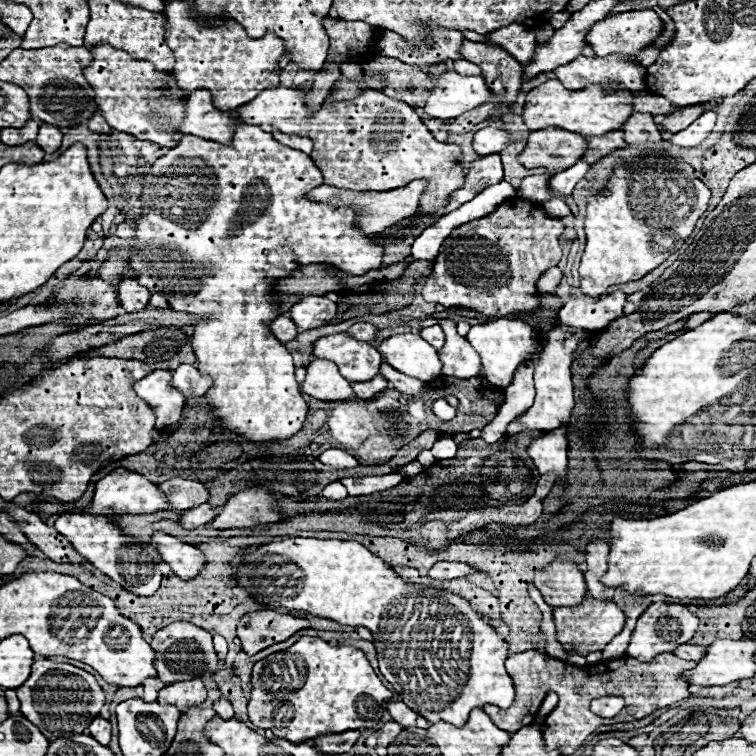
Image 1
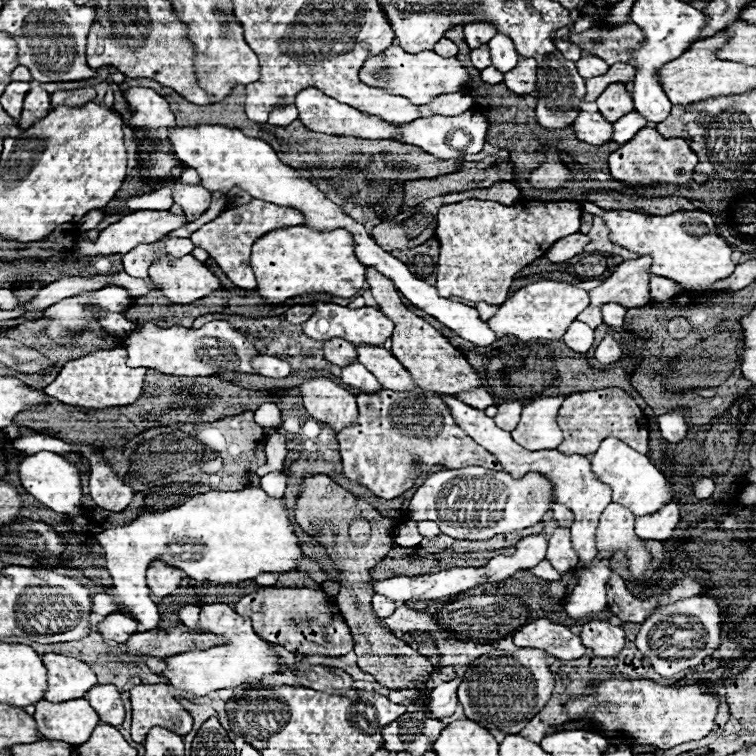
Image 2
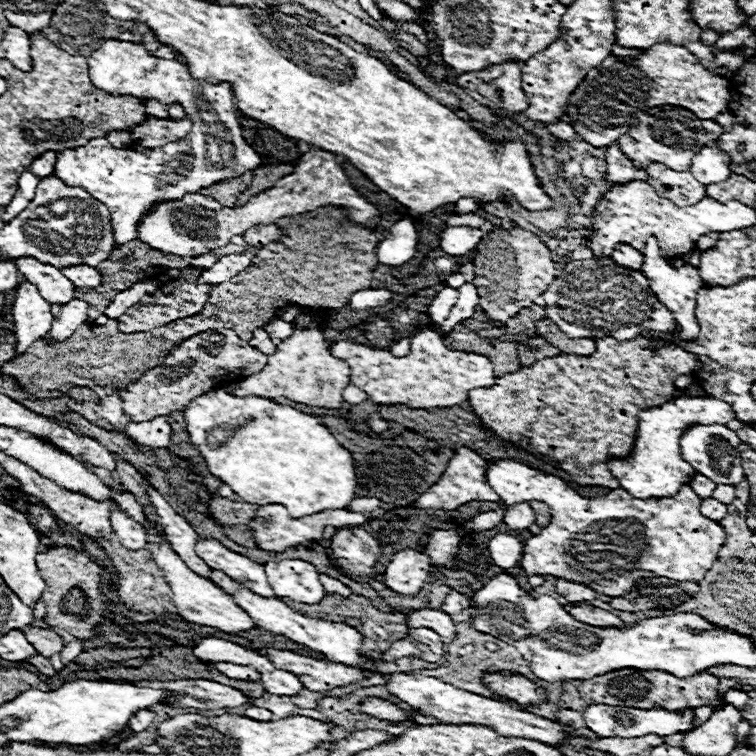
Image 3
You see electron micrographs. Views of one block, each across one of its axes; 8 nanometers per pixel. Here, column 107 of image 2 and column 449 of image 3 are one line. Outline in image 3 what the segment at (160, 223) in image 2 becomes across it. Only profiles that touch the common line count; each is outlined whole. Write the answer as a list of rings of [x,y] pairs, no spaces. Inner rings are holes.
[[[454,226],[444,228],[440,232],[440,248],[450,256],[466,256],[468,252],[476,250],[484,232],[480,228],[470,226]]]

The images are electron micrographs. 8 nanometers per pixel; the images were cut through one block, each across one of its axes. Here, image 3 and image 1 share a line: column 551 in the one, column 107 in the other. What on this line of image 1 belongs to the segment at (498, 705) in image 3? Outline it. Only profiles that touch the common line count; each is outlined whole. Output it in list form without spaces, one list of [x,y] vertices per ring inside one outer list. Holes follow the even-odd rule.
[[[42,658],[42,660],[36,660],[32,664],[30,678],[16,692],[18,692],[20,704],[22,704],[20,712],[34,726],[38,726],[40,732],[50,742],[54,742],[58,738],[82,734],[86,730],[86,724],[90,724],[90,720],[92,720],[88,732],[102,746],[108,746],[110,736],[112,736],[112,724],[104,718],[96,718],[100,708],[106,702],[106,694],[92,674],[88,674],[88,672],[76,668],[76,666],[70,666],[70,664],[60,664],[60,662],[52,662],[48,658]]]

